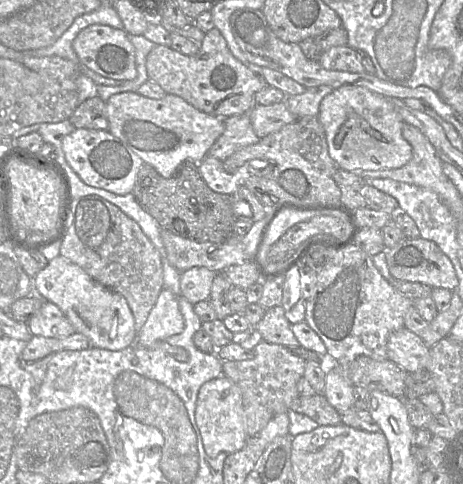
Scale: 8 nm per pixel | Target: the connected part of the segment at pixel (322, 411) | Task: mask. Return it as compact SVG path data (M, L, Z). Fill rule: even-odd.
M323 394L308 397L298 396L292 401L290 409L310 417L319 425L342 424L339 412L329 404Z

